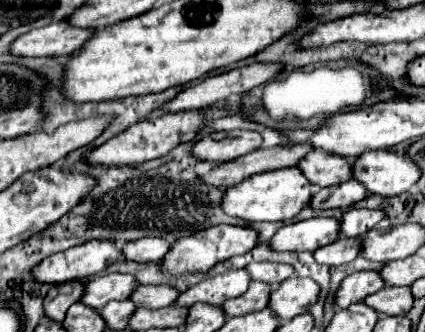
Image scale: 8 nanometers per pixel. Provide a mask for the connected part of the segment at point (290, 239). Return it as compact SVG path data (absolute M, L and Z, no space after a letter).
M314 217L282 227L272 237L272 249L276 251L316 251L334 243L340 237L340 219Z

